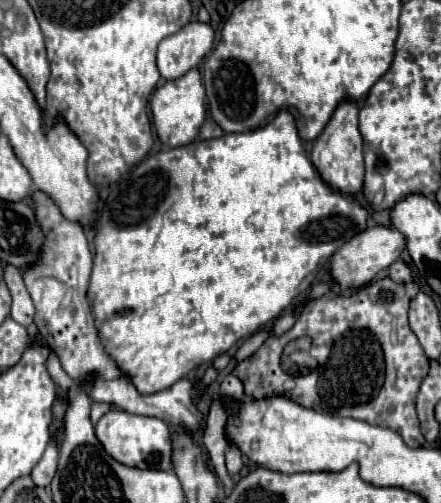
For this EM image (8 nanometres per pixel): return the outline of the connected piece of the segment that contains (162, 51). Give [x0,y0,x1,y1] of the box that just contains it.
[157,21,215,79]

